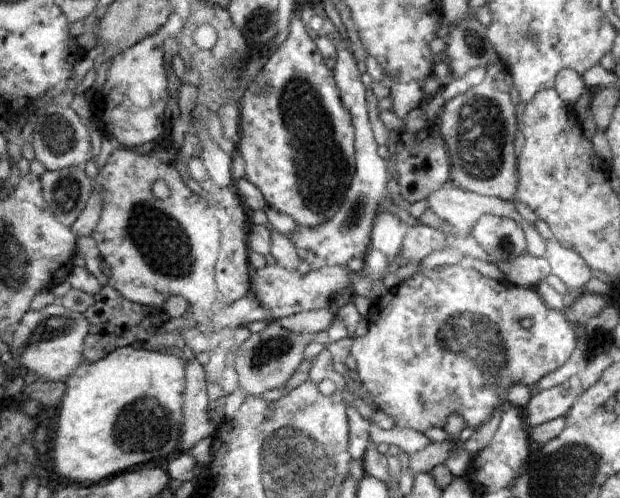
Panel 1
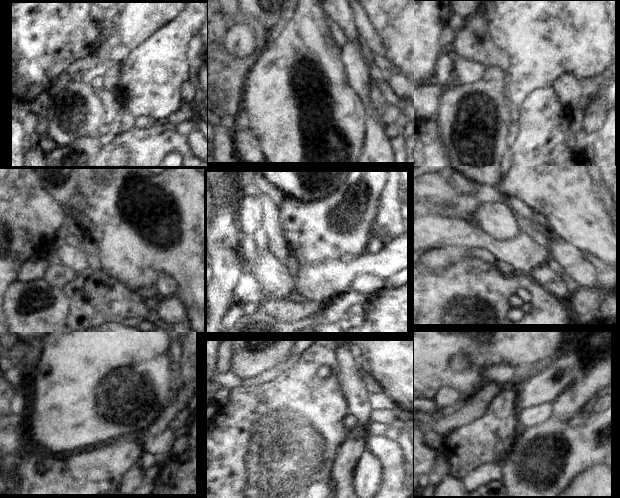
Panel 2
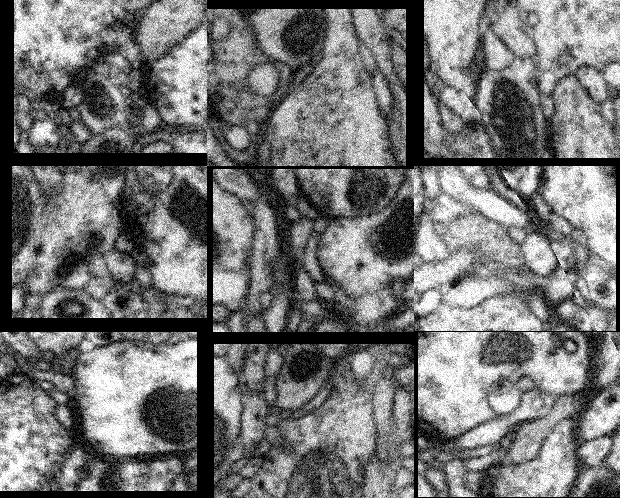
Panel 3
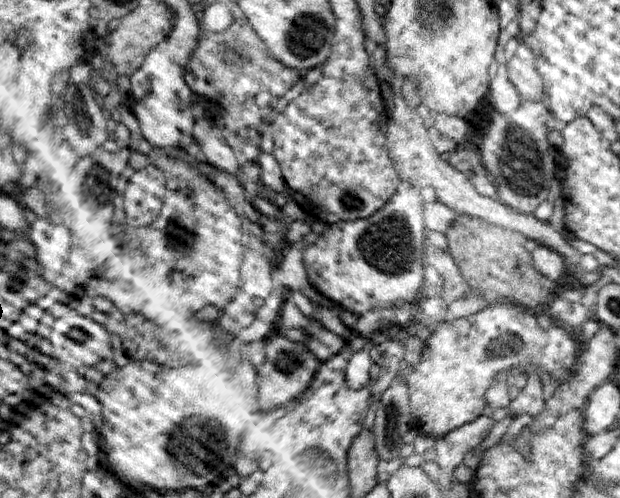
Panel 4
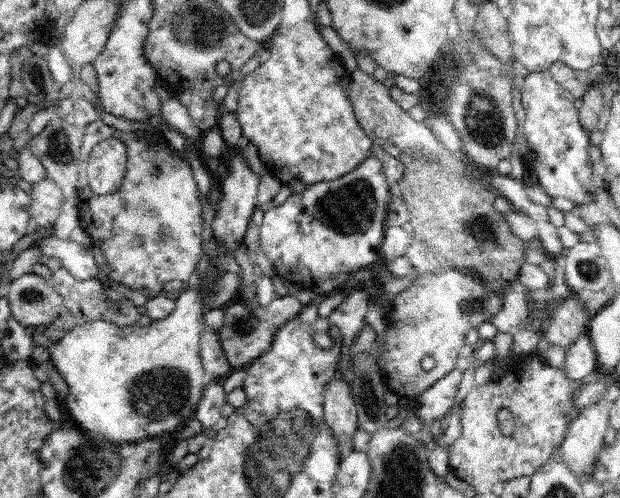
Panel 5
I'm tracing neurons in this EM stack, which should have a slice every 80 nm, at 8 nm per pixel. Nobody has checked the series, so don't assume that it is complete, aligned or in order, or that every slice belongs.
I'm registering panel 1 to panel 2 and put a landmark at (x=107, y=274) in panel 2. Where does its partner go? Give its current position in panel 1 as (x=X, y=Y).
(x=120, y=299)

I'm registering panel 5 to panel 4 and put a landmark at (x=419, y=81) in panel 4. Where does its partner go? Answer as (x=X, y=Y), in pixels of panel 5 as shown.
(x=368, y=40)

